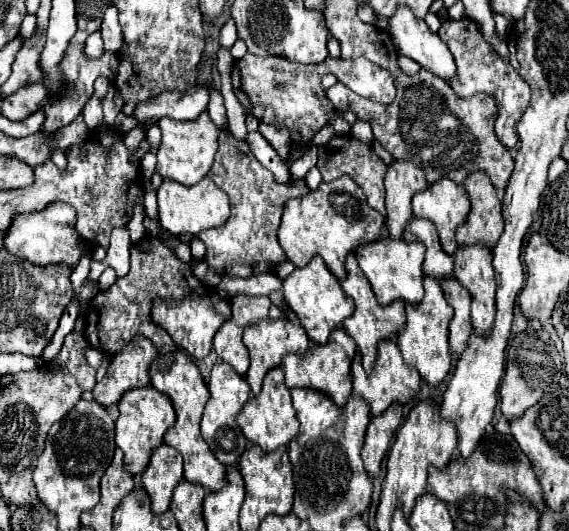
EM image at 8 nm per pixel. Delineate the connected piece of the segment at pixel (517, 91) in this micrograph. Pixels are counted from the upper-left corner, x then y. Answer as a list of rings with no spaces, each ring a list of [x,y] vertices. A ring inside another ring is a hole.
[[[448,18],[442,20],[438,36],[448,46],[450,54],[454,56],[454,62],[456,62],[456,76],[448,80],[452,90],[462,98],[478,94],[478,92],[492,94],[500,106],[498,120],[496,120],[496,136],[500,138],[500,142],[506,148],[514,148],[518,142],[516,130],[518,120],[522,118],[522,114],[530,102],[530,86],[524,82],[524,78],[520,78],[520,74],[516,74],[516,70],[512,70],[512,66],[506,58],[498,56],[492,50],[492,46],[488,46],[488,42],[484,42],[482,34],[476,30],[476,24],[470,18],[462,18],[458,22],[448,20]]]

